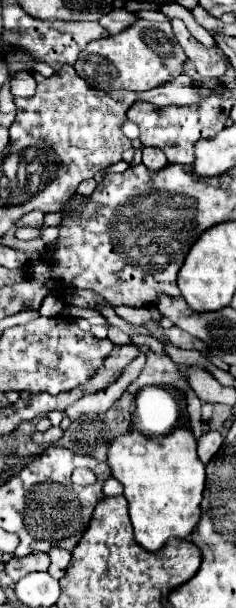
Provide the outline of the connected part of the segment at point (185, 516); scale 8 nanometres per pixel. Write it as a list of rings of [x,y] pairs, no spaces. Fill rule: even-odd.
[[[175,428],[161,438],[127,432],[111,442],[107,462],[113,476],[125,486],[129,516],[139,546],[155,552],[169,538],[189,538],[201,516],[205,488],[205,464],[197,456],[197,440],[191,430]]]

